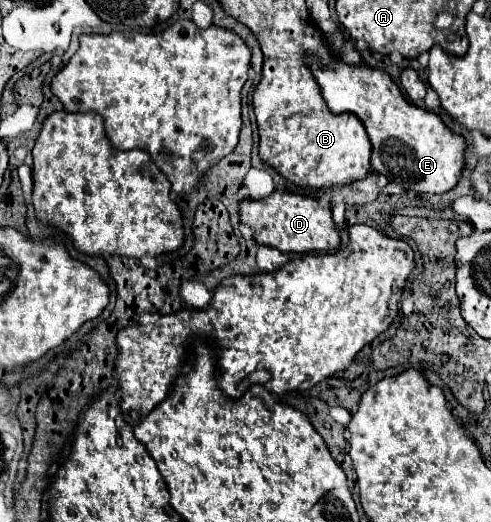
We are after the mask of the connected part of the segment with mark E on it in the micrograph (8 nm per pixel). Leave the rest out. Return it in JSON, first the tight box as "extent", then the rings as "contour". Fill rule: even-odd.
{"extent":[314,58,466,194],"contour":[[[338,58],[332,66],[316,66],[314,76],[318,76],[330,112],[352,112],[362,120],[372,142],[374,172],[418,194],[444,194],[458,184],[466,166],[462,136],[448,130],[434,112],[410,104],[384,70],[348,66]]]}

